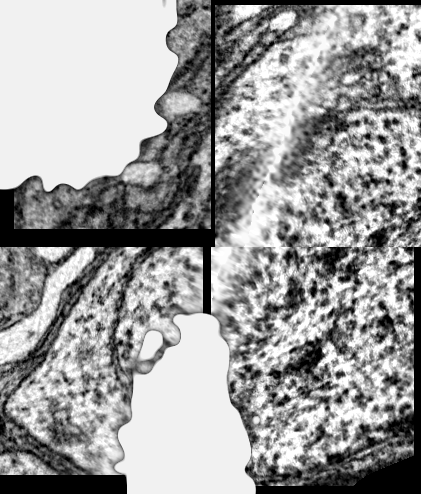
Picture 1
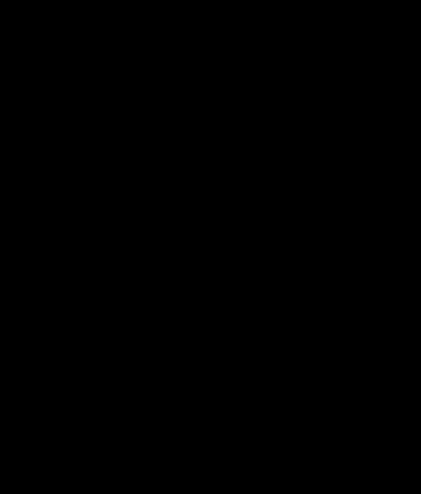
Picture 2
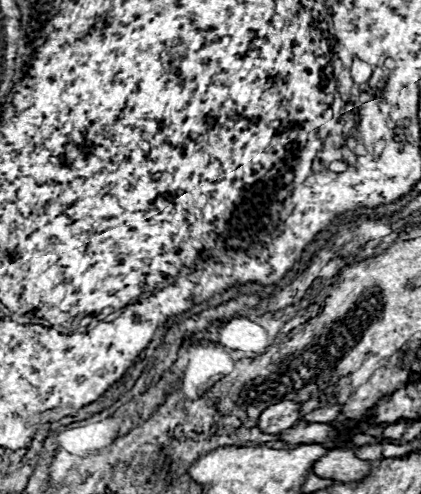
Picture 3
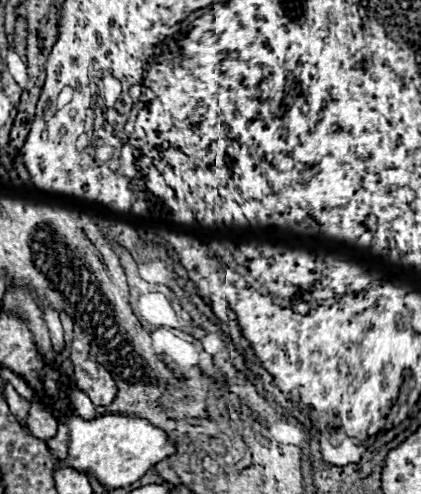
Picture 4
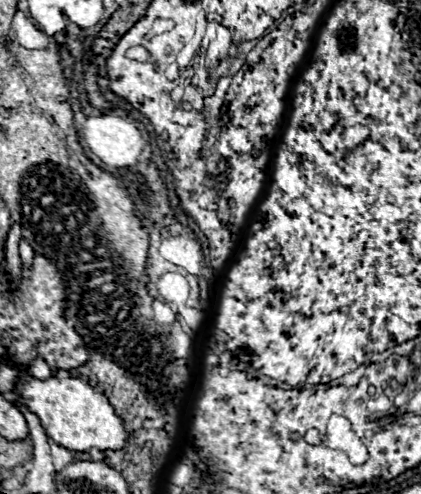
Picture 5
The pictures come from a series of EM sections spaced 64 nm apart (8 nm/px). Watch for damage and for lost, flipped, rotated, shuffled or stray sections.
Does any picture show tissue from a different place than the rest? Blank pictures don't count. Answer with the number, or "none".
none

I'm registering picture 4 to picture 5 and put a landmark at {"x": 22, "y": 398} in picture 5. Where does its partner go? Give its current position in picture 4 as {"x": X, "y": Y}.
{"x": 80, "y": 455}

